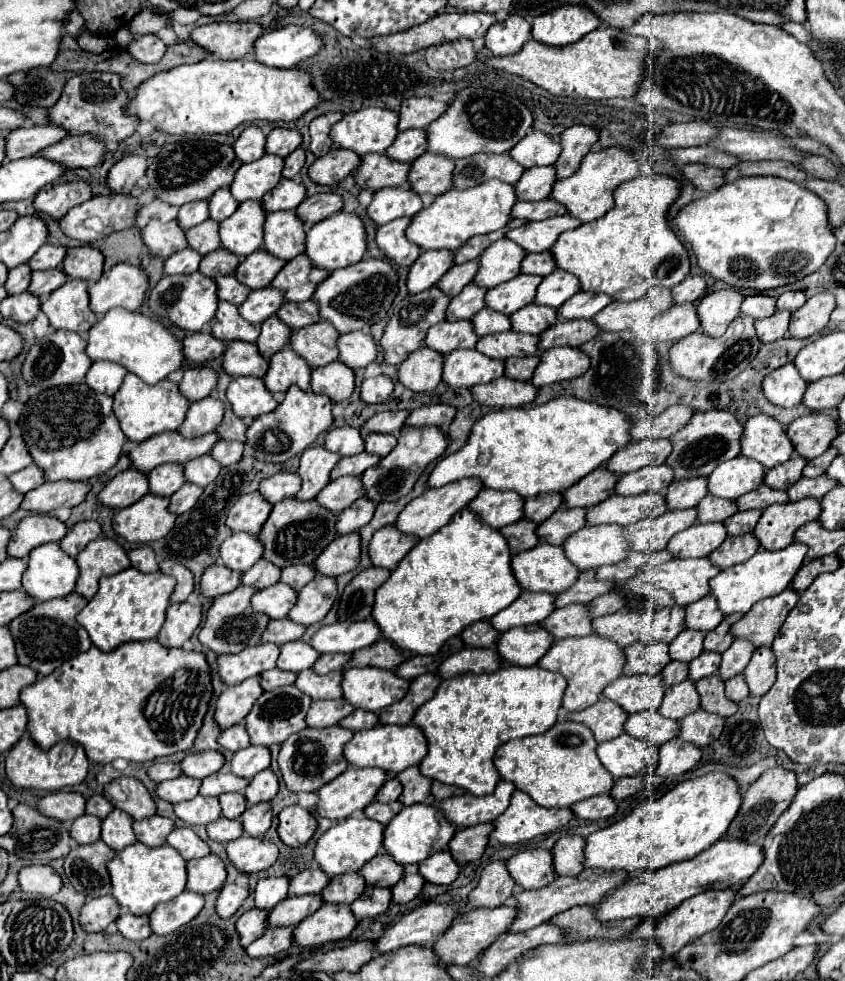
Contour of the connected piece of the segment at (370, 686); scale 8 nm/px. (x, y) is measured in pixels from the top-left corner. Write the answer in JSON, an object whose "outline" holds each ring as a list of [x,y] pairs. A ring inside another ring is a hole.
{"outline":[[[350,668],[344,670],[342,680],[344,700],[366,712],[378,712],[396,700],[402,700],[408,686],[408,680],[380,668]]]}

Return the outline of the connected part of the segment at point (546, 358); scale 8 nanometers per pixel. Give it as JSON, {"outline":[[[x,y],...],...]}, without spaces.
{"outline":[[[552,348],[540,354],[540,364],[536,366],[536,372],[532,376],[532,384],[536,388],[552,384],[552,382],[562,382],[562,380],[572,380],[580,376],[580,372],[586,372],[590,366],[590,360],[584,352],[578,348]]]}

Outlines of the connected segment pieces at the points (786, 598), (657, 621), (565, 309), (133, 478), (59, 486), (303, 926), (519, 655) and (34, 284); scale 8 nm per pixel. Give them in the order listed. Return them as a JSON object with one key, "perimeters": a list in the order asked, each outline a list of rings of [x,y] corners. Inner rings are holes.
{"perimeters":[[[[786,588],[774,598],[764,598],[756,602],[736,624],[732,624],[732,636],[744,638],[756,648],[772,646],[776,632],[784,624],[788,612],[796,606],[798,594],[792,588]]],[[[672,606],[658,610],[652,625],[652,640],[670,644],[684,630],[684,608]]],[[[576,292],[570,300],[566,300],[558,308],[558,316],[564,320],[588,320],[596,312],[600,312],[606,304],[610,304],[612,298],[606,294],[596,294],[596,292]]],[[[130,468],[114,476],[98,494],[98,502],[112,510],[122,510],[134,502],[138,502],[144,494],[148,494],[146,474]]],[[[70,480],[46,482],[38,486],[36,490],[24,494],[20,508],[26,512],[50,514],[60,506],[72,508],[80,504],[88,490],[90,490],[90,484],[84,484],[84,482],[70,482]]],[[[324,904],[312,916],[304,918],[292,932],[294,942],[300,948],[316,948],[326,942],[346,938],[358,924],[352,910],[342,904]]],[[[532,624],[500,634],[494,650],[504,666],[534,666],[552,642],[552,636],[540,624]]],[[[54,268],[48,272],[32,272],[32,282],[28,286],[28,292],[42,298],[48,296],[58,286],[62,286],[64,282],[66,282],[66,274],[62,272],[62,268]]]]}

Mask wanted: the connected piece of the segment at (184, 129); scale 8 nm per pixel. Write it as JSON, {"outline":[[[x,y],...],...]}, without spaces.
{"outline":[[[206,58],[192,66],[172,68],[148,78],[138,86],[128,112],[138,116],[142,122],[152,122],[158,130],[168,134],[228,134],[244,122],[292,122],[298,120],[304,112],[320,104],[320,94],[312,88],[312,76],[298,68],[268,68],[258,60],[216,60]]]}

